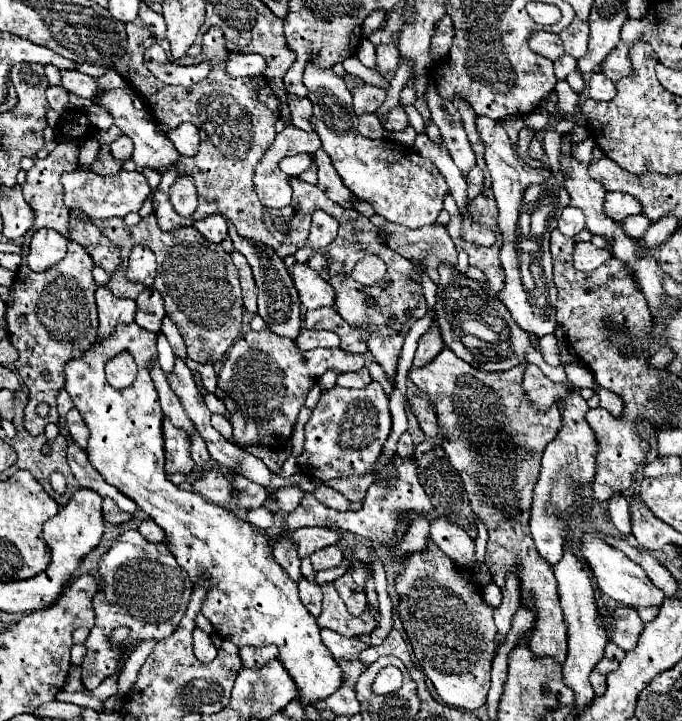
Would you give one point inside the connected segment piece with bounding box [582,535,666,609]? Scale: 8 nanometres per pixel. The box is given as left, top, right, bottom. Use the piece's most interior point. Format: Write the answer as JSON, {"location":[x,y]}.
{"location":[621,579]}

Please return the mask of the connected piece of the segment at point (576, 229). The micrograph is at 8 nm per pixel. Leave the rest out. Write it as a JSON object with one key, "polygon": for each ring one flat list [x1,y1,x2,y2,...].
{"polygon":[[566,207,566,209,562,211,562,217,560,217,560,221,558,221,558,229,562,231,562,235,574,237,574,235,578,235,584,227,586,227,586,219,584,219,582,211,572,209,572,207]]}

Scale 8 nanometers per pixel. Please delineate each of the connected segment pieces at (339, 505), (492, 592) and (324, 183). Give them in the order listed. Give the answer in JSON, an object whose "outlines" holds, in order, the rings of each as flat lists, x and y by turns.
{"outlines":[[[318,485,318,487,312,491,312,495,314,495,320,503,324,503,326,507,332,507,332,509,336,509,336,511,346,511,348,505,350,505,350,501,348,501,340,491,336,491,336,489,328,487,328,485]],[[488,583,484,589,482,589,482,597,488,605,492,607,498,607,502,603,502,591,494,585,494,583]],[[318,149,314,153,314,161,318,165,318,181,316,187,324,191,326,197,330,197,332,201,336,201,342,207,350,207,350,189,342,183,342,179,338,177,338,173,334,171,334,165,330,161,330,155,324,149]]]}

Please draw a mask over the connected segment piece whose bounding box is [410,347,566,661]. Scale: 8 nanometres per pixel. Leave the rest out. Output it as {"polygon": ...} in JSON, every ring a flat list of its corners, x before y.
{"polygon":[[444,347,434,363,428,363,422,369,412,369,410,379,434,401,442,429,440,445,462,475,476,517,488,529,484,563,488,565,492,581,502,589,508,573,518,571,520,601,536,611,536,623,530,635,532,653,564,661,566,623,562,623,562,609,558,607,556,579,552,565,538,555,528,527,532,489,540,471,540,459,546,443,558,433,560,415,556,404,546,415,534,415,534,407,530,407,530,401,526,401,520,387,524,369,526,365,496,373,480,371]]}

